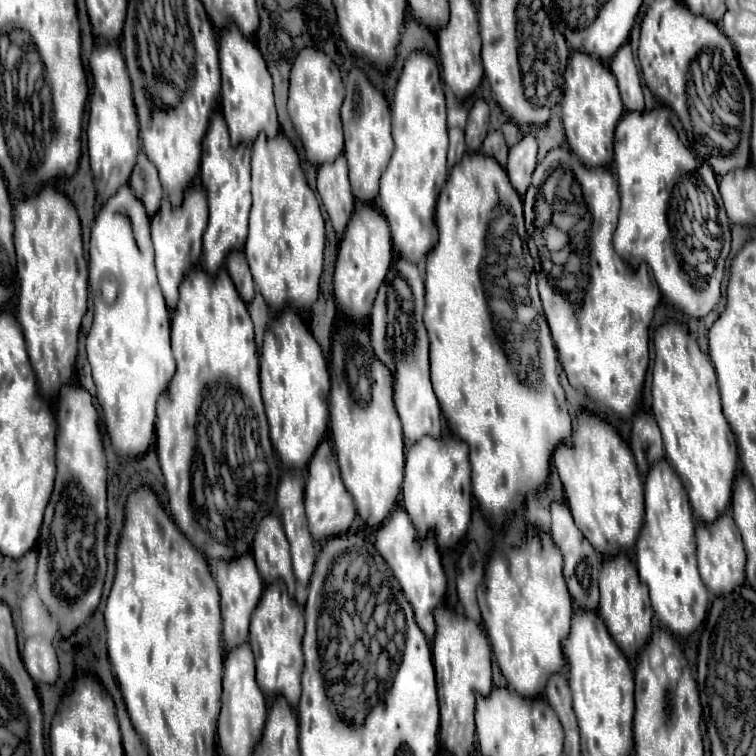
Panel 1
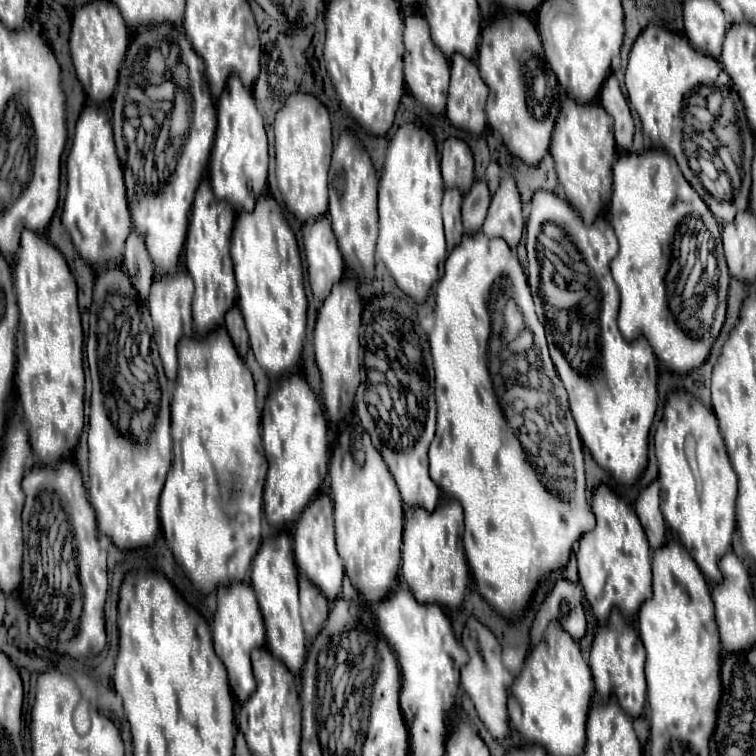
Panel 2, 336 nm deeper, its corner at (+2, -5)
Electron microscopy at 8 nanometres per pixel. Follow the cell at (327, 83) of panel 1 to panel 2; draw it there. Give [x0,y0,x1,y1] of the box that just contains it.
[274,93,332,223]

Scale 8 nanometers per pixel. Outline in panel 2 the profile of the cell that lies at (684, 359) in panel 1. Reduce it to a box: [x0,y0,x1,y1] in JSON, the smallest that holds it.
[654,391,738,585]

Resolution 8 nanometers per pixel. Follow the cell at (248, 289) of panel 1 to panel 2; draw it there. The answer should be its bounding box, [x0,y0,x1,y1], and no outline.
[224,303,248,357]

